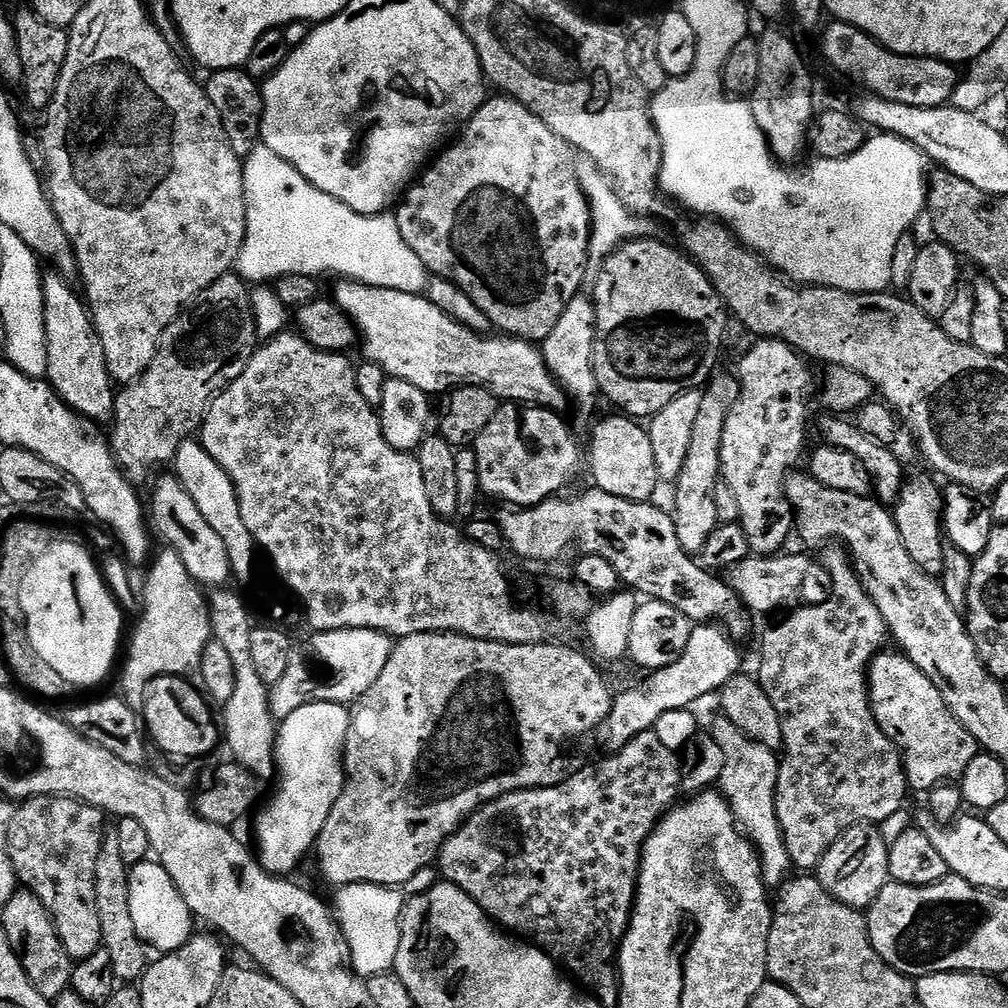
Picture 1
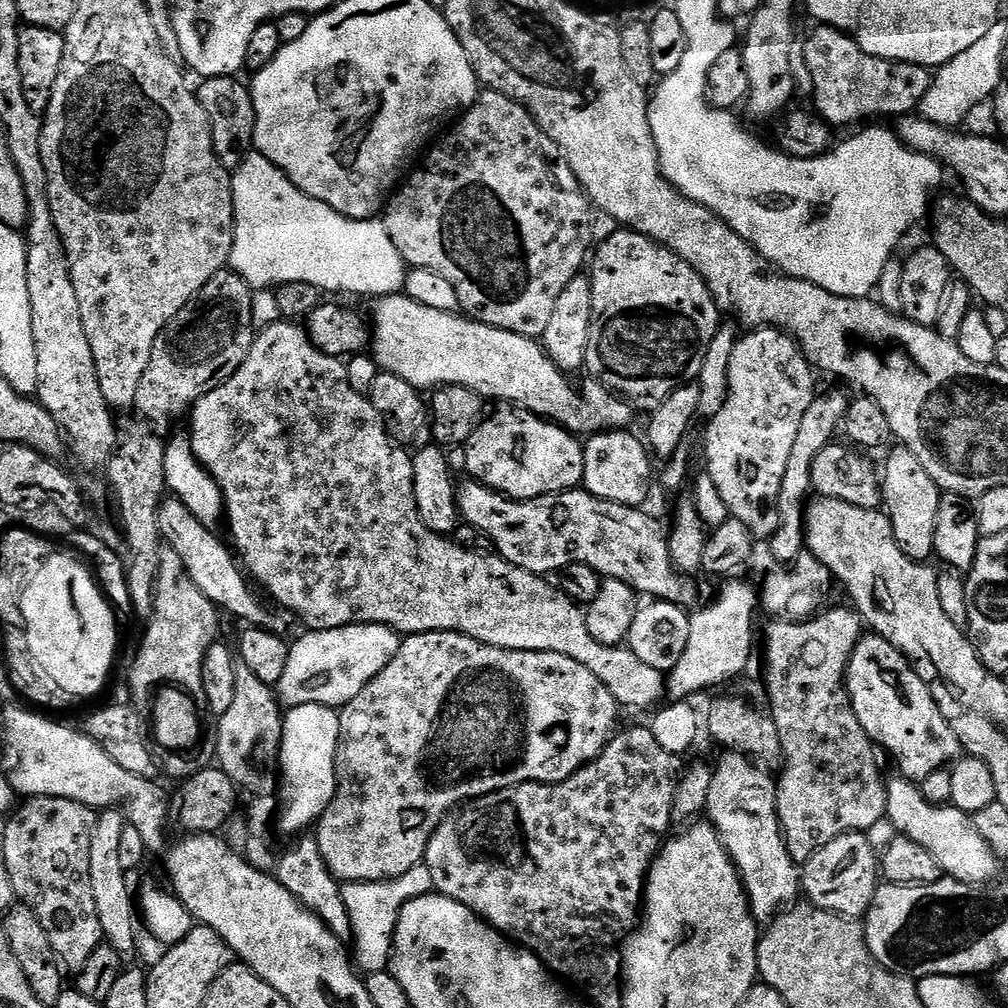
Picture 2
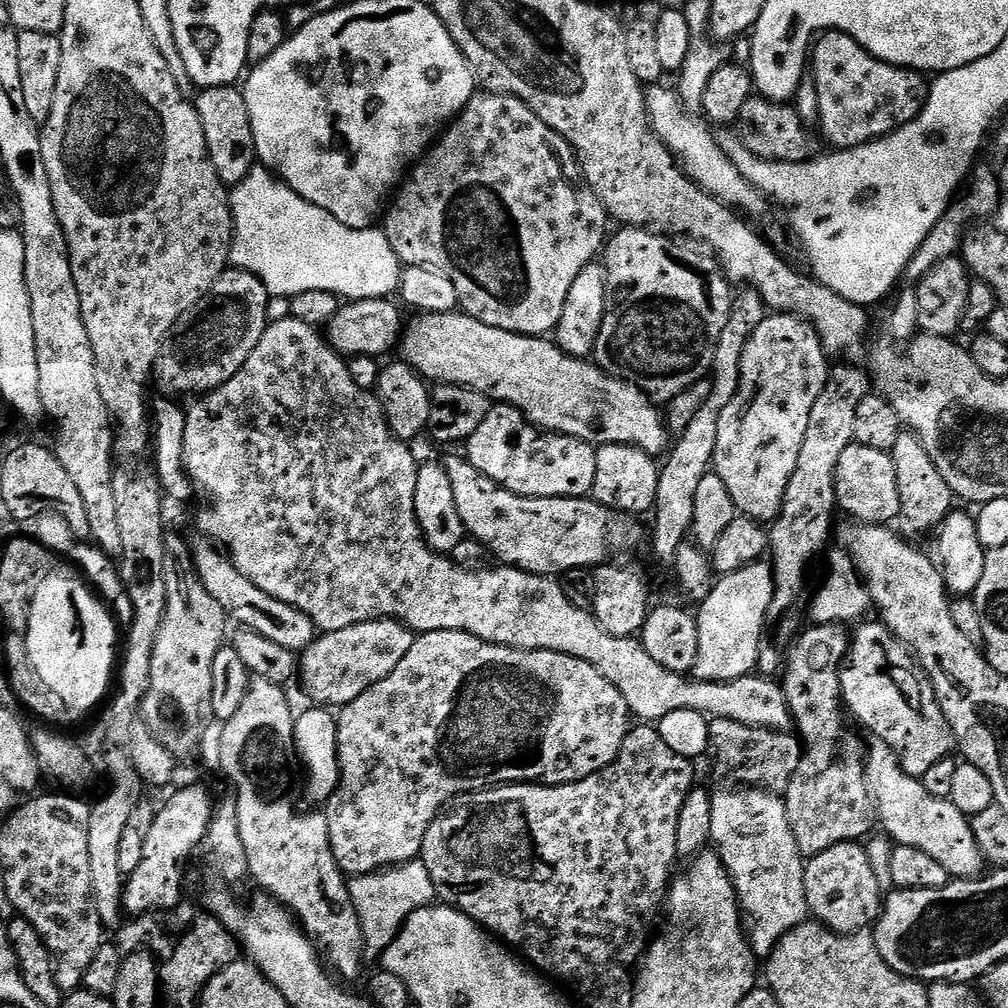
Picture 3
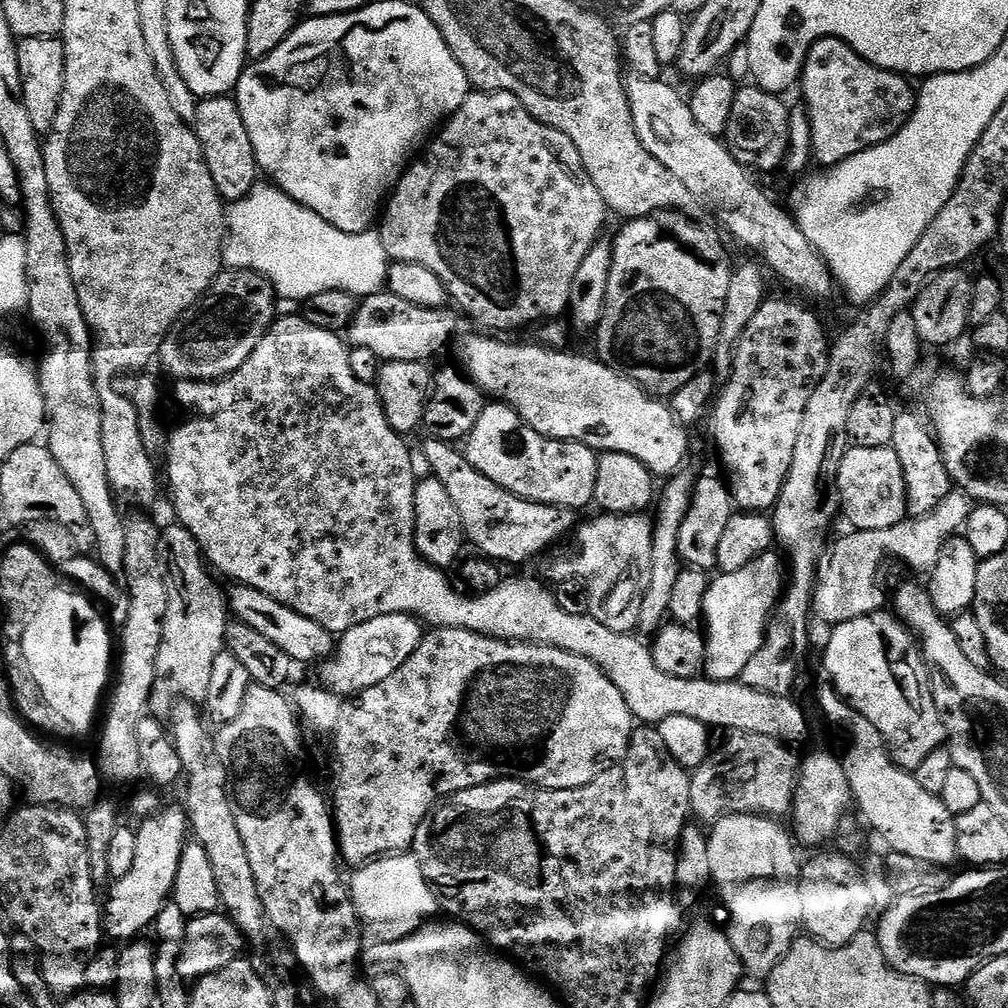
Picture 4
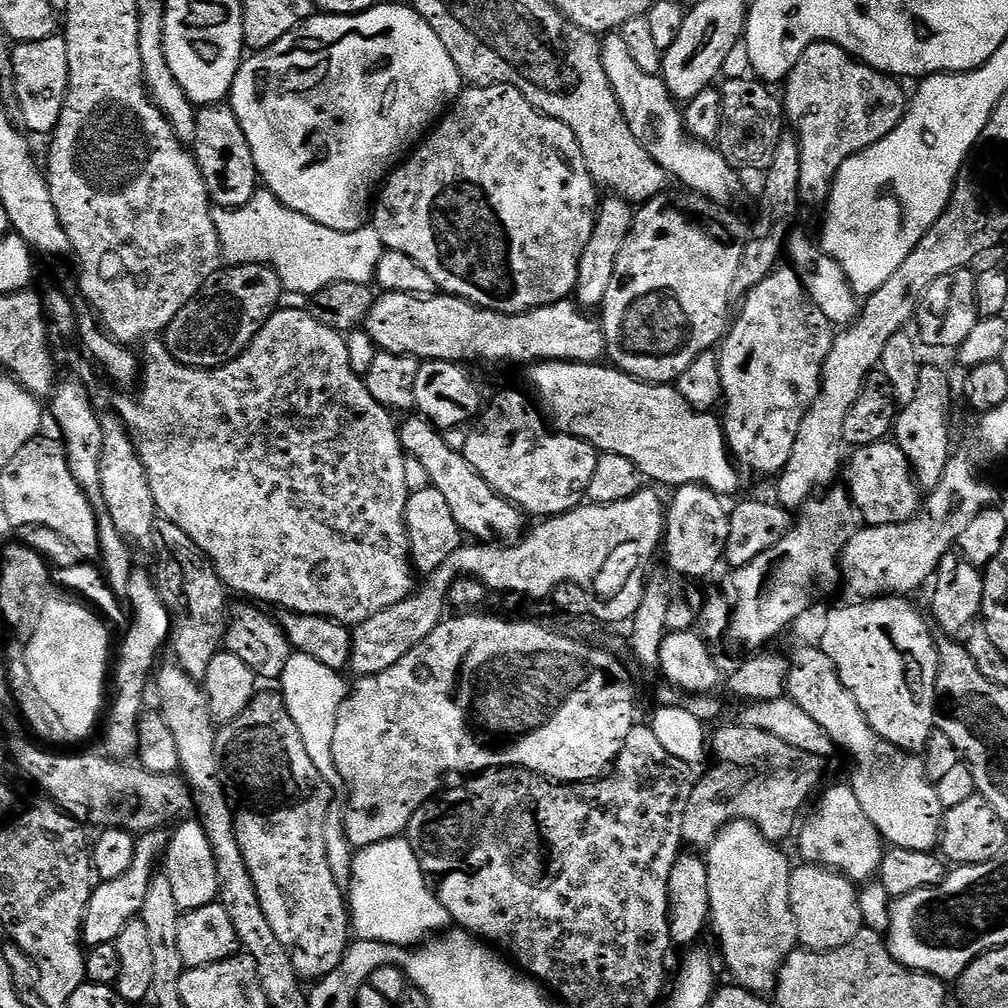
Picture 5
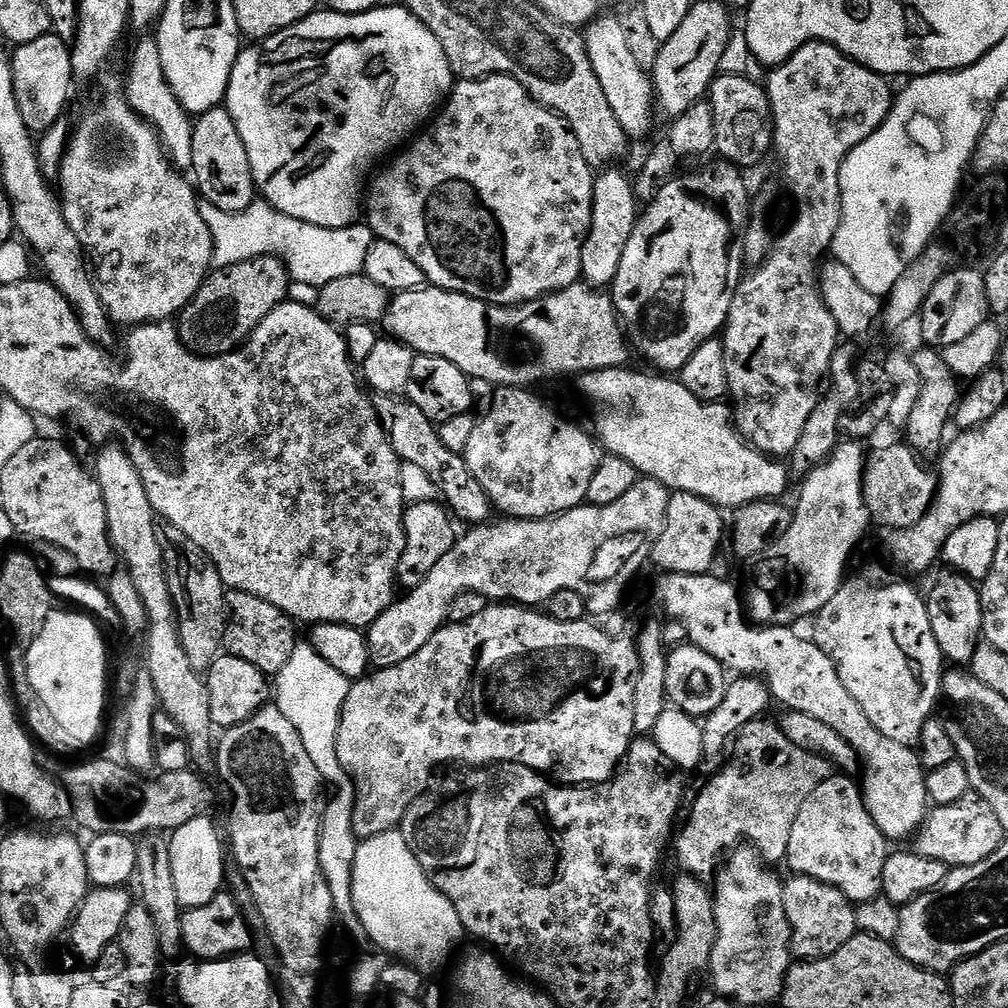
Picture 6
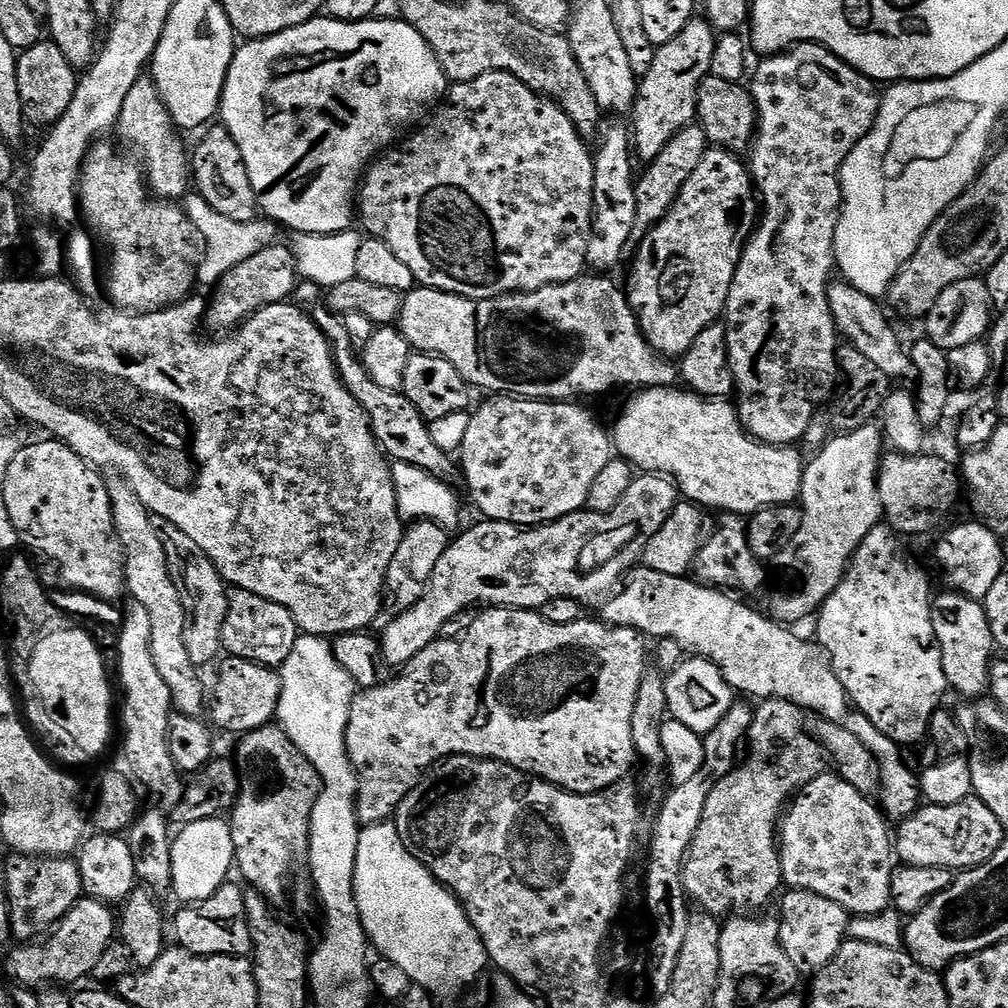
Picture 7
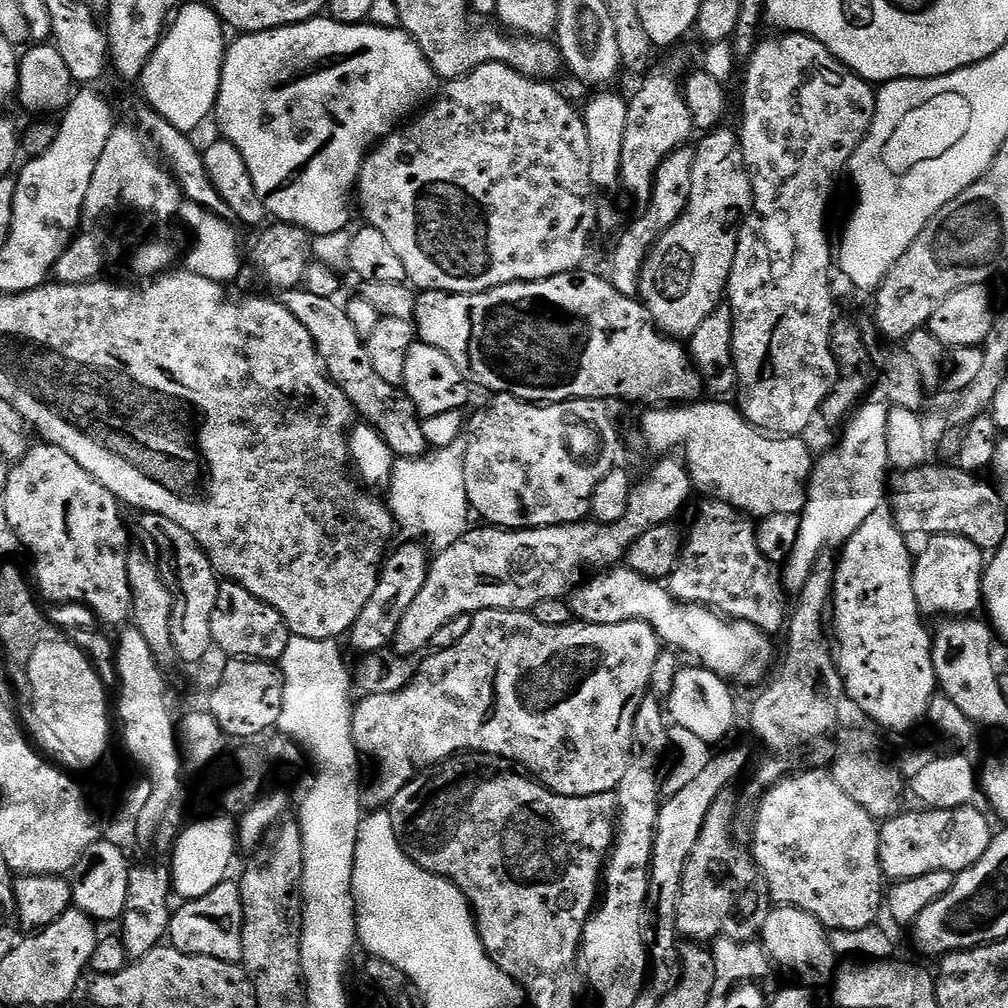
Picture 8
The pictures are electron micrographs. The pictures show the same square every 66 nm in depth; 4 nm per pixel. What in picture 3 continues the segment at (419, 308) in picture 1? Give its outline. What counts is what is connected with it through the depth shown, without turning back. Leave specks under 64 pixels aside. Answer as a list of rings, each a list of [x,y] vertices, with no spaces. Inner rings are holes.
[[[463,310],[426,312],[415,318],[417,320],[413,324],[411,321],[403,329],[398,352],[404,355],[401,356],[403,363],[411,366],[425,380],[436,384],[458,384],[461,388],[472,388],[488,397],[489,401],[511,404],[527,418],[528,423],[545,432],[573,436],[593,446],[632,444],[653,458],[659,457],[659,452],[663,453],[669,447],[670,433],[665,417],[661,409],[640,389],[626,383],[625,380],[617,380],[615,376],[608,375],[595,362],[566,354],[551,339],[523,336],[494,326],[486,326],[486,322],[478,322],[474,317],[467,316]]]

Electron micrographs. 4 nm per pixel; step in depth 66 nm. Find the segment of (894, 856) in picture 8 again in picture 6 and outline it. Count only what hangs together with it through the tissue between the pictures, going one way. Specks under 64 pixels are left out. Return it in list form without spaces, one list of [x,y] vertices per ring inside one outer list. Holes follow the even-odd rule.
[[[970,790],[958,802],[933,807],[914,843],[914,851],[926,858],[947,864],[949,869],[965,868],[990,858],[998,846],[1005,844],[1006,829],[998,822],[998,814],[990,810],[990,802]]]

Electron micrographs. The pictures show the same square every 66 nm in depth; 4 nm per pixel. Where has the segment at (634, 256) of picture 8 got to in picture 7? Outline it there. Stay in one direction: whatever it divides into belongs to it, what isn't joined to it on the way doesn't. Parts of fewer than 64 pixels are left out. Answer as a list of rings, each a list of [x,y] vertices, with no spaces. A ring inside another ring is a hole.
[[[699,122],[690,123],[682,130],[678,130],[678,134],[674,134],[674,138],[670,138],[670,142],[666,142],[666,146],[662,146],[662,154],[658,154],[658,158],[651,160],[645,167],[648,169],[644,172],[641,171],[635,188],[635,197],[638,199],[638,214],[635,215],[634,227],[631,231],[629,240],[631,245],[639,245],[653,225],[657,224],[672,208],[682,186],[694,174],[694,170],[698,170],[698,166],[707,154],[709,147],[704,127]]]

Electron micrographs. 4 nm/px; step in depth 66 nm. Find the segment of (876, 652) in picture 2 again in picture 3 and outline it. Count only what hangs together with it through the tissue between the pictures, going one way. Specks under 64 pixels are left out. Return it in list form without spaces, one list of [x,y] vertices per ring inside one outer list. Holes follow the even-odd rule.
[[[859,625],[840,661],[840,694],[845,709],[861,720],[885,749],[891,750],[907,776],[921,778],[926,770],[953,755],[954,741],[948,719],[942,714],[936,691],[920,671],[916,657],[886,625]]]

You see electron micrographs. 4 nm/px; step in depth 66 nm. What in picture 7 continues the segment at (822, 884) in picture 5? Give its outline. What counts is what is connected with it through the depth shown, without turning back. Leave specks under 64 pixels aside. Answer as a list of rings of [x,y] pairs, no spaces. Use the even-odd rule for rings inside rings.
[[[788,890],[783,896],[778,913],[780,945],[801,977],[811,978],[821,972],[844,945],[848,935],[849,913],[842,906],[830,902],[830,898],[822,898],[813,892]]]

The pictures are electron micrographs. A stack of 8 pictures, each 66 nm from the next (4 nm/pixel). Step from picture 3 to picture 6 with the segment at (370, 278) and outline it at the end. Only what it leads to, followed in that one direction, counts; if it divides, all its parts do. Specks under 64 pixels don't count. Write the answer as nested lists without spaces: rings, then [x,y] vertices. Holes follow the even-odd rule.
[[[256,200],[247,210],[236,214],[219,210],[207,201],[202,207],[214,242],[215,269],[229,268],[256,257],[274,256],[283,261],[295,283],[319,288],[337,278],[359,275],[364,269],[366,254],[376,241],[375,232],[366,224],[346,228],[314,226],[274,210],[263,200]]]

